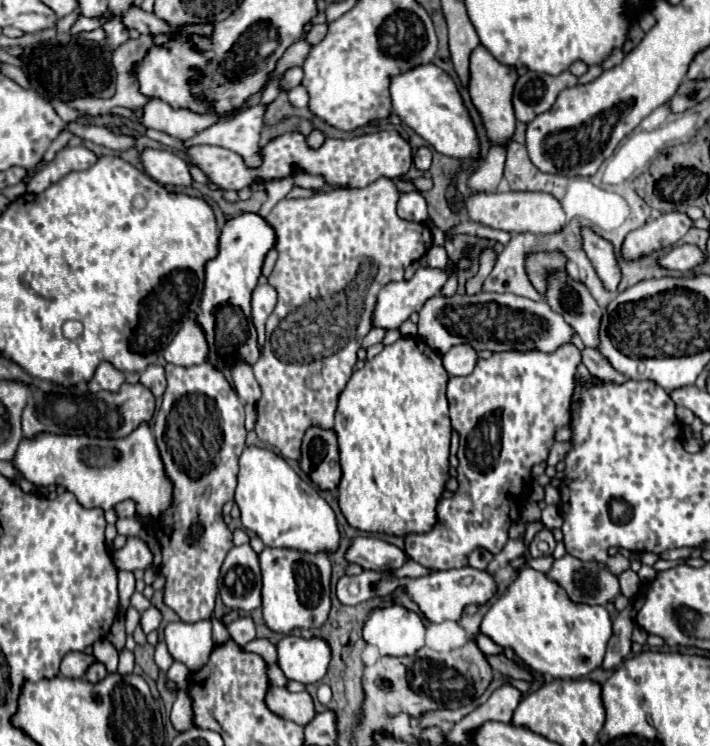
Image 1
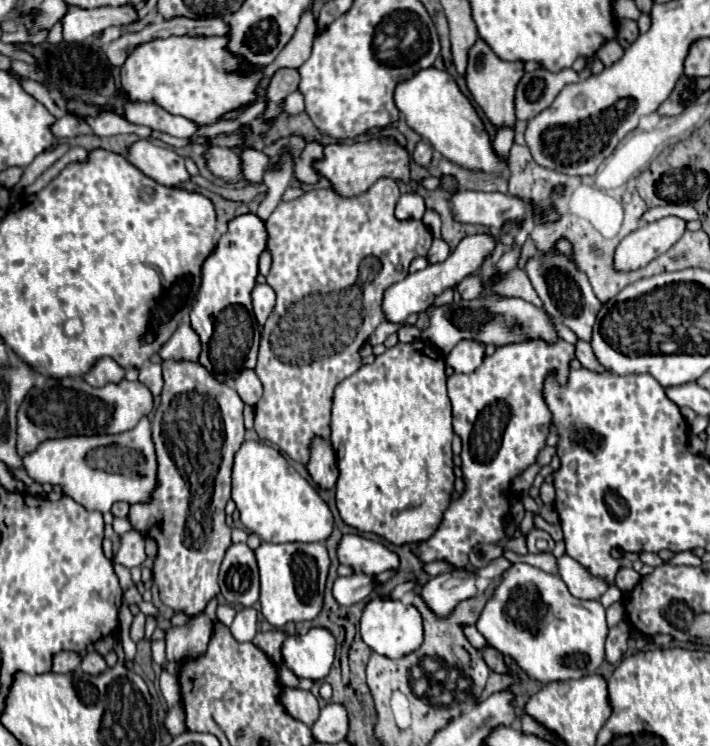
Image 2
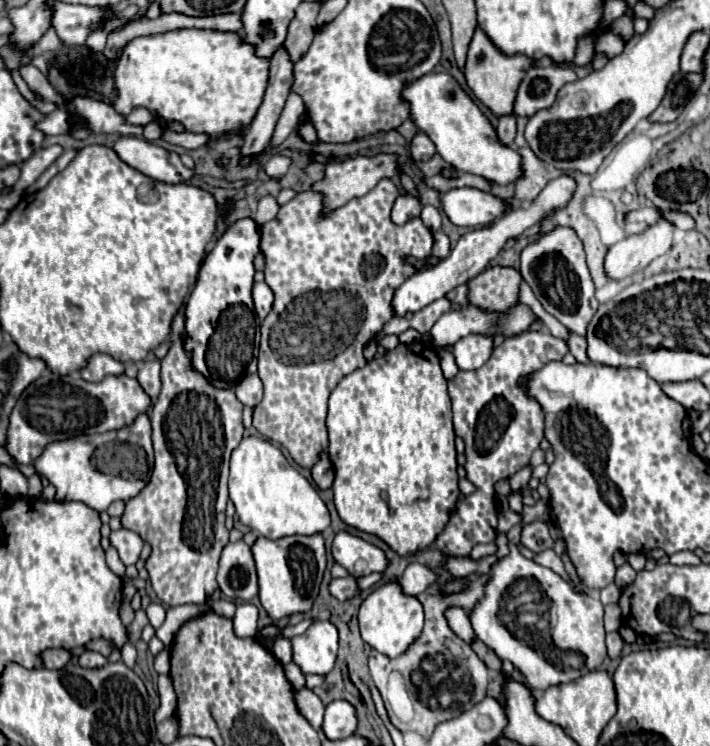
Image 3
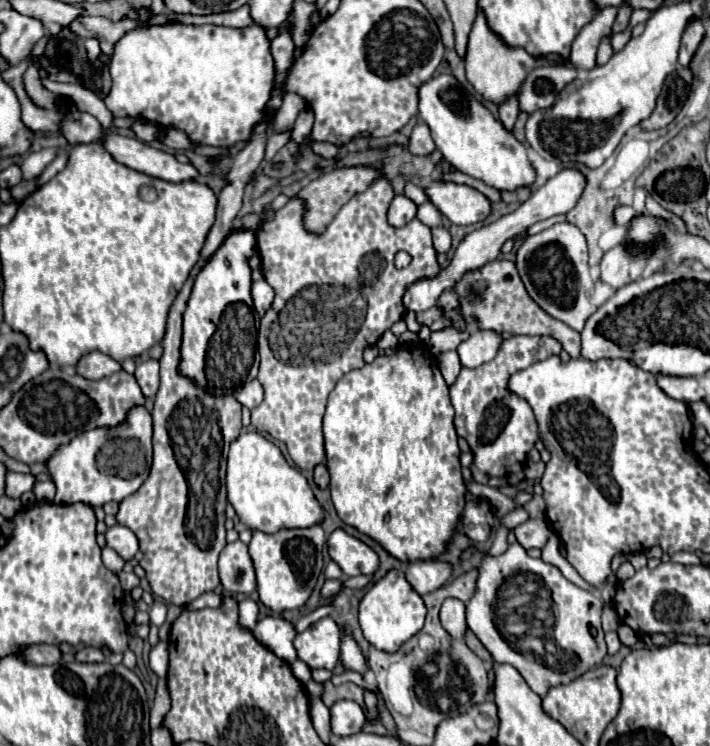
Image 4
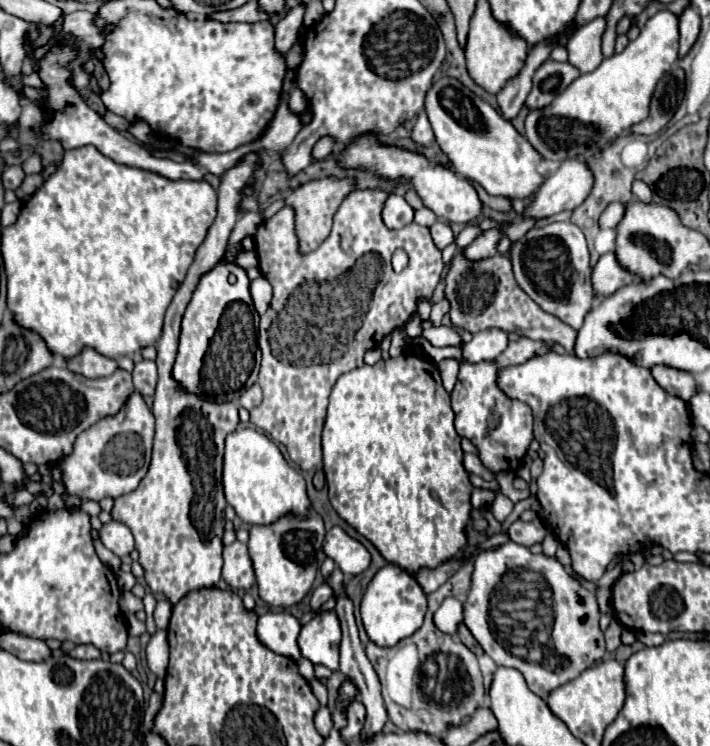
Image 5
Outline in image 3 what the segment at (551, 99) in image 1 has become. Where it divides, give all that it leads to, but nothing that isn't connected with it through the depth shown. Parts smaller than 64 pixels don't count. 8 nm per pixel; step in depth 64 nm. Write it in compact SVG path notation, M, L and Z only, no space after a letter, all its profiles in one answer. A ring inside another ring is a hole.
M530 68L520 82L514 114L516 116L534 116L538 110L550 108L556 100L558 90L576 80L576 72L572 68Z

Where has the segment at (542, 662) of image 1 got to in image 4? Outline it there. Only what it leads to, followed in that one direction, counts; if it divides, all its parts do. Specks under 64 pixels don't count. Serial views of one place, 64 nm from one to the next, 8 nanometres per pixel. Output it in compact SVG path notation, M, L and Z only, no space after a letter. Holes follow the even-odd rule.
M518 542L510 544L502 556L482 560L476 586L476 594L466 604L468 628L498 664L512 664L538 696L602 664L606 656L600 624L602 598L568 582L556 566L530 558ZM560 650L576 656L560 656Z

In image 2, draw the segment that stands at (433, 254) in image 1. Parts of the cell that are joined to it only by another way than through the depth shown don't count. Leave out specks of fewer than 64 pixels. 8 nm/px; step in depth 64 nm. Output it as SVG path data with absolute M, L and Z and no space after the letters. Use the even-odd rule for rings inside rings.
M436 238L434 244L432 244L432 248L428 250L426 258L428 258L430 264L438 264L438 262L444 262L444 260L448 258L448 254L450 254L448 244L446 244L442 238Z

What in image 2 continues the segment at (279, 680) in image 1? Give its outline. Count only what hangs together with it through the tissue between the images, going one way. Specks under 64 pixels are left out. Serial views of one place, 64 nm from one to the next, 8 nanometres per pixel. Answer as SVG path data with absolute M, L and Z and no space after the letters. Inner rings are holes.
M280 662L278 666L276 666L276 672L278 672L278 676L280 676L280 684L282 686L288 686L288 688L294 688L296 684L298 684L298 678Z

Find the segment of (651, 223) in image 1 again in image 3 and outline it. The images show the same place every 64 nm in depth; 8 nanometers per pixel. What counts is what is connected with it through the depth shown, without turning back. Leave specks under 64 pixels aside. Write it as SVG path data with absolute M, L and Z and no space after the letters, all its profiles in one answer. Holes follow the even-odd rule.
M660 220L646 230L626 236L618 244L610 246L606 256L606 274L616 282L630 282L640 276L642 270L658 256L666 254L672 246L674 224Z

